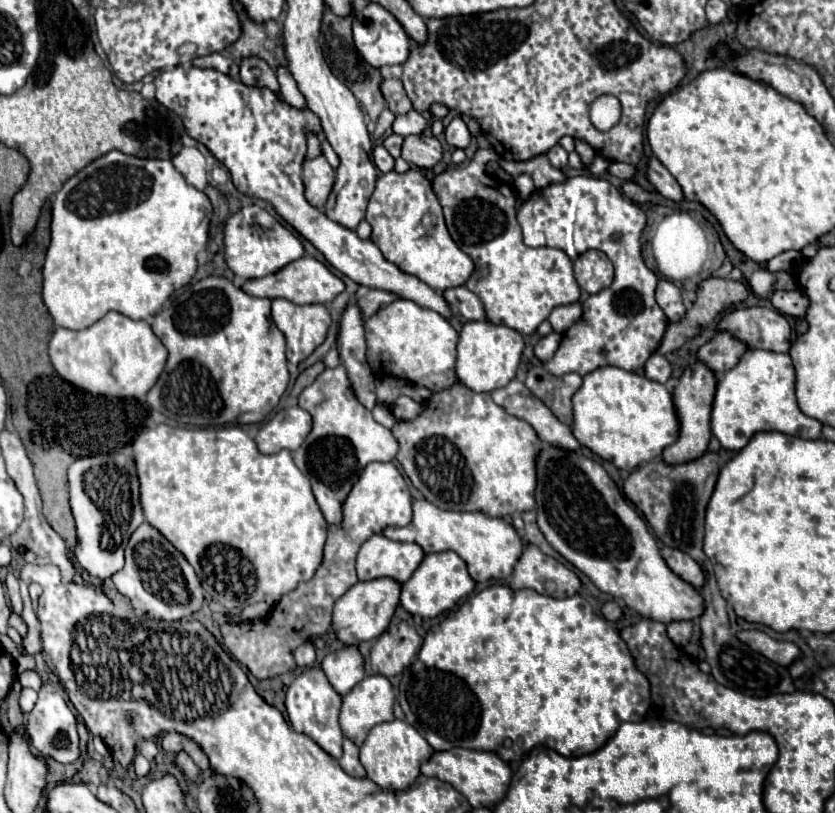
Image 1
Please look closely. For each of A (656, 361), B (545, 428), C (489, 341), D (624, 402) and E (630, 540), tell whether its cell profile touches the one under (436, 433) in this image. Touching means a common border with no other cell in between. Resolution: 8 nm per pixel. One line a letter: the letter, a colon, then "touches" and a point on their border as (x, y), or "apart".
A: apart
B: touches (516, 416)
C: touches (471, 389)
D: apart
E: touches (536, 475)

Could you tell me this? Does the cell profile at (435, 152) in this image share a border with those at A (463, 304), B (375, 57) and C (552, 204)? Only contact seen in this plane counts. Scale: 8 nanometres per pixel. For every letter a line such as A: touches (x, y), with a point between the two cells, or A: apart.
A: apart
B: apart
C: apart

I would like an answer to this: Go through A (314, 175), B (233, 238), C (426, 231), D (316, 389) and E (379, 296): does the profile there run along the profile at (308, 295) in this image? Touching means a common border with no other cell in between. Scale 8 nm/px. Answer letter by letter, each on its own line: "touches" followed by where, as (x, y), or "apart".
A: apart
B: touches (272, 272)
C: apart
D: apart
E: apart

